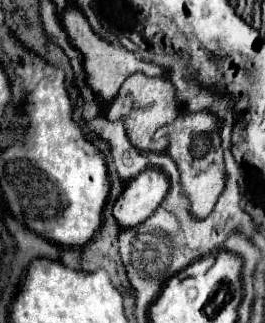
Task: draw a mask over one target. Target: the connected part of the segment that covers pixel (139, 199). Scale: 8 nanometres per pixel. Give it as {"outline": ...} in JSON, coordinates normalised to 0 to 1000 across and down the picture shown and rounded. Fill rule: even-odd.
{"outline":[[[547,523],[502,560],[479,567],[472,591],[426,635],[426,666],[464,709],[540,690],[638,598],[638,548],[592,536],[592,523]]]}

